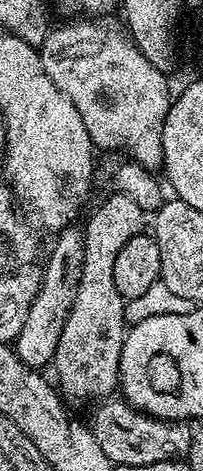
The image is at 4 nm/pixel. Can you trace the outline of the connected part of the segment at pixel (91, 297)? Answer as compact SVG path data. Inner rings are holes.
M118 192L111 194L83 226L83 262L77 291L51 363L52 369L57 369L55 382L58 391L71 404L81 404L93 397L110 397L119 386L119 363L127 323L126 299L115 285L115 257L119 256L119 248L123 248L131 236L142 233L145 214L131 197Z

